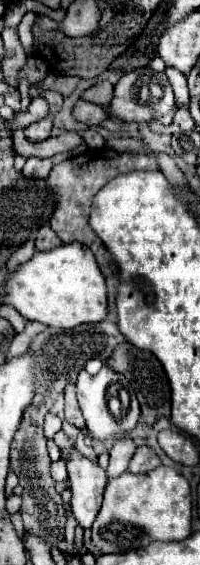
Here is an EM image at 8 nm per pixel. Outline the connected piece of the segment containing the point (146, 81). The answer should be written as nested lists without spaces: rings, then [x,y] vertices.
[[[150,67],[146,69],[136,69],[130,73],[124,73],[120,77],[120,81],[114,87],[114,97],[110,101],[110,115],[118,117],[122,121],[136,121],[136,123],[148,123],[152,119],[160,119],[162,115],[170,113],[176,107],[174,103],[174,93],[172,93],[172,85],[166,77],[166,73],[158,73]]]

